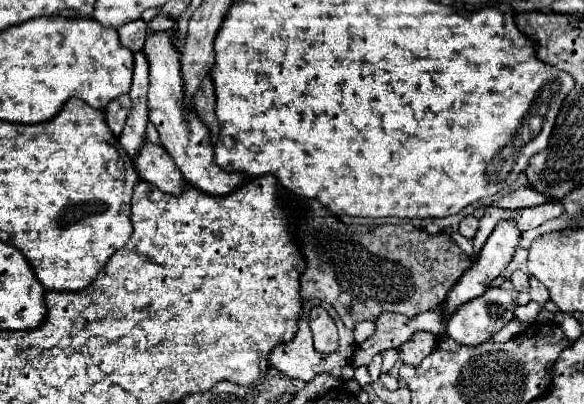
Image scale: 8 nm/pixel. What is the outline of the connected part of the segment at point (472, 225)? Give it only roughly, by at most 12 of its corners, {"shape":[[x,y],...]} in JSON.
{"shape":[[468,215],[460,221],[460,235],[472,239],[478,219]]}

